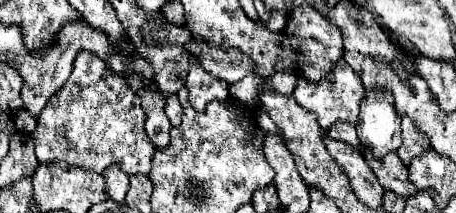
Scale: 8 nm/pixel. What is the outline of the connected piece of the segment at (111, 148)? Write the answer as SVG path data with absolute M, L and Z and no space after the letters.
M93 52L77 54L69 80L47 100L47 106L39 114L37 128L31 138L35 142L35 154L41 164L65 160L71 166L89 168L93 172L103 172L111 164L117 164L125 174L149 174L151 156L155 152L155 144L145 132L145 110L141 108L141 98L129 88L129 84L125 84L121 76L113 74L103 60L93 56Z

